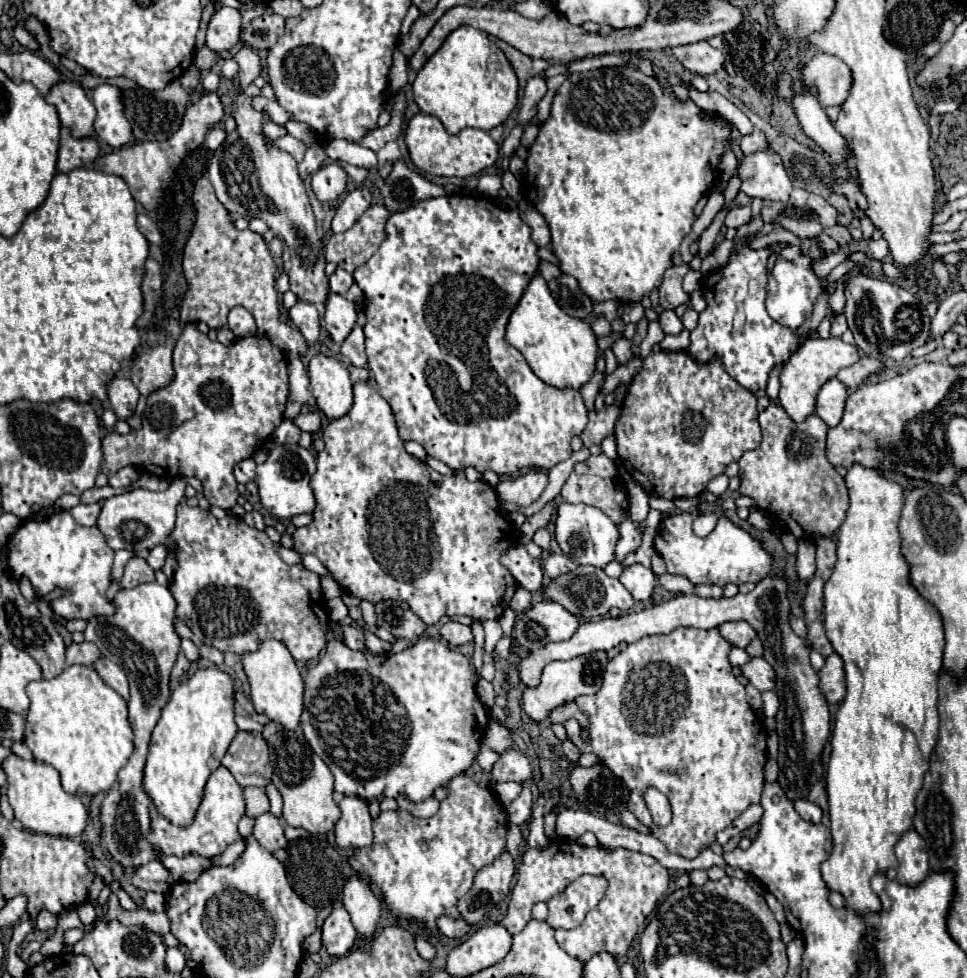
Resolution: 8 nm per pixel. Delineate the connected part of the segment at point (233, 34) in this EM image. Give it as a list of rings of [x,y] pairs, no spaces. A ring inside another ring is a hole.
[[[221,6],[209,20],[207,48],[213,52],[227,52],[237,40],[241,30],[241,12],[235,8]]]

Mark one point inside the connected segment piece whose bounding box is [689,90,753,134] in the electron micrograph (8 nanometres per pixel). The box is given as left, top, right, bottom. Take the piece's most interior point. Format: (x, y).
(712, 101)

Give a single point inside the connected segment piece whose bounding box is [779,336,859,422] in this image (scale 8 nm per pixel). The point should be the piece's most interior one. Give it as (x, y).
(819, 359)

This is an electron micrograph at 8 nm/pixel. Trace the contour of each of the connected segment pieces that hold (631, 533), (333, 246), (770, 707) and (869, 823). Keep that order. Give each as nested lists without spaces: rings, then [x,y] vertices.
[[[625,520],[621,526],[619,526],[619,540],[617,540],[617,546],[615,546],[615,560],[619,564],[623,564],[625,556],[629,552],[633,552],[639,544],[641,544],[641,534],[639,530],[633,526],[631,520]]]
[[[371,204],[365,214],[343,234],[333,234],[325,246],[327,262],[353,272],[365,264],[379,248],[385,236],[385,222],[391,216],[385,204]]]
[[[763,692],[763,712],[765,712],[765,718],[775,718],[777,708],[779,708],[779,700],[777,700],[775,692]]]
[[[859,464],[851,466],[845,476],[845,484],[849,488],[849,510],[845,516],[845,522],[839,528],[837,534],[837,564],[833,568],[833,574],[829,582],[825,584],[825,632],[829,642],[833,644],[833,650],[843,658],[845,662],[845,674],[847,674],[847,696],[839,706],[835,728],[833,728],[833,738],[831,738],[831,768],[827,764],[827,796],[829,796],[829,814],[831,814],[831,836],[833,836],[833,848],[829,858],[821,864],[821,876],[823,882],[831,892],[839,892],[845,898],[845,904],[855,910],[859,916],[879,912],[881,902],[877,894],[871,890],[871,878],[877,872],[887,872],[889,868],[897,868],[897,858],[895,858],[895,844],[899,842],[901,834],[911,830],[913,826],[913,816],[915,816],[915,798],[917,792],[923,786],[923,776],[929,768],[929,756],[933,746],[937,744],[937,730],[939,730],[939,714],[937,714],[937,680],[939,672],[943,668],[943,622],[933,604],[923,600],[919,592],[911,586],[909,582],[909,564],[901,554],[901,536],[897,530],[901,508],[903,508],[903,490],[899,484],[883,478],[875,468],[863,468]]]

